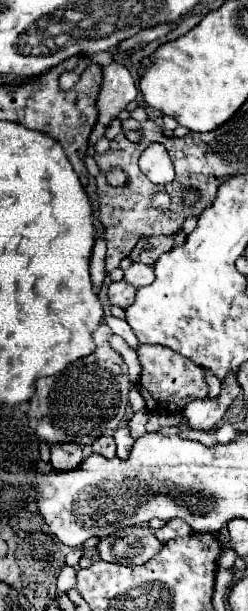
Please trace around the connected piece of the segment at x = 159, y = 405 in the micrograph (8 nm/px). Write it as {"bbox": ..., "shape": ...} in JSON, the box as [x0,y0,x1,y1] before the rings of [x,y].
{"bbox":[138,346,208,412],"shape":[[[138,346],[138,360],[142,366],[140,378],[138,378],[138,392],[146,400],[146,410],[150,412],[182,412],[182,408],[196,398],[208,396],[208,382],[196,364],[190,364],[184,356],[178,356],[170,348],[158,348],[158,346]]]}

